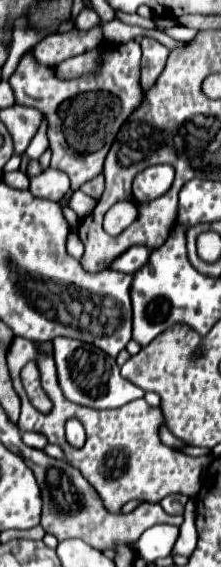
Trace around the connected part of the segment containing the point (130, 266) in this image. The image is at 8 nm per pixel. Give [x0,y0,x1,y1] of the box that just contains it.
[110,246,152,274]

